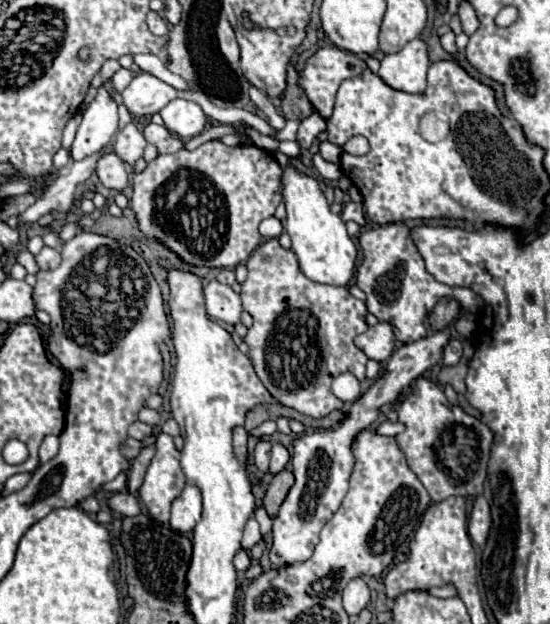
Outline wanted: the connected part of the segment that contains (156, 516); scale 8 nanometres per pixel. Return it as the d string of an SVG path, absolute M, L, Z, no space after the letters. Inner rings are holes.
M159 432L155 440L155 456L147 468L139 490L141 502L147 506L153 520L167 524L171 502L183 492L185 476L179 466L181 452L175 448L169 434Z

